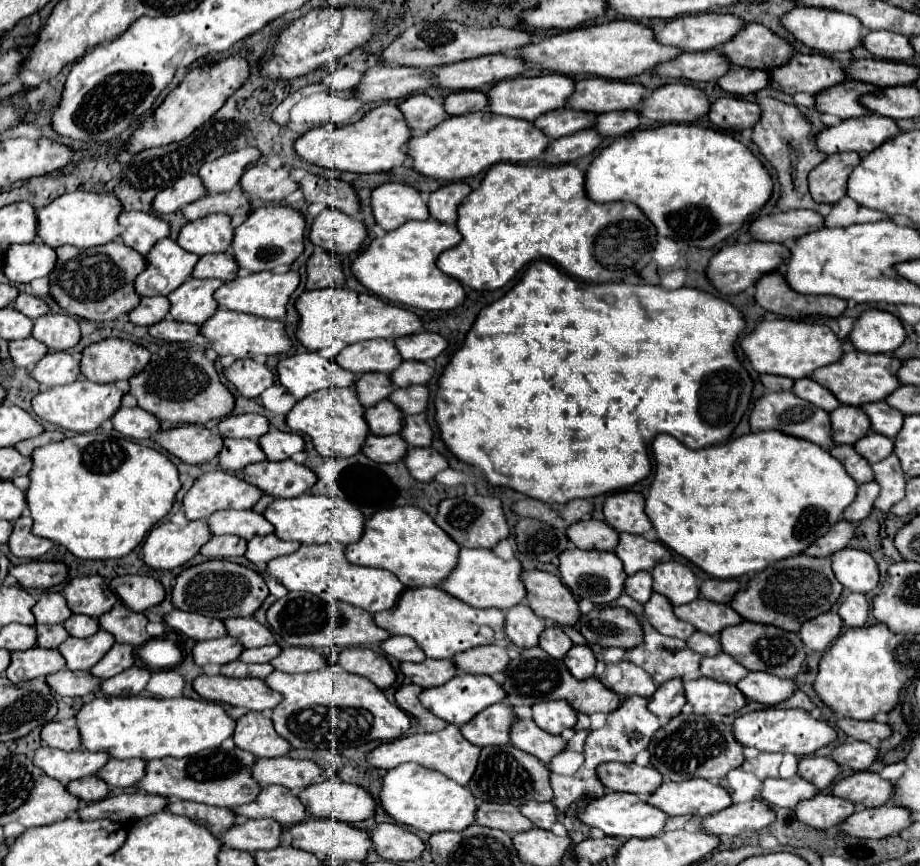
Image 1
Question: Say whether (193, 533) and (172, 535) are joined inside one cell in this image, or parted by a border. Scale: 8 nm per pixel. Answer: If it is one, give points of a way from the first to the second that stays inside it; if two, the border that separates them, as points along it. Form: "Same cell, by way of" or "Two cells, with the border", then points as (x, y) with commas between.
Same cell, by way of (184, 539)

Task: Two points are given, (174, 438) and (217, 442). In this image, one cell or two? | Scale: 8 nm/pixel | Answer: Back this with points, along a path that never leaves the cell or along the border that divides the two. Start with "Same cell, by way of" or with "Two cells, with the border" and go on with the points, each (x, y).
Same cell, by way of (196, 447)

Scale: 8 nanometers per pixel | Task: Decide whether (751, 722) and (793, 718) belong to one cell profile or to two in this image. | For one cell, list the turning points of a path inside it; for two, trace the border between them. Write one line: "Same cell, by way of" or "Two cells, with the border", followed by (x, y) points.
Same cell, by way of (747, 727), (751, 740)

